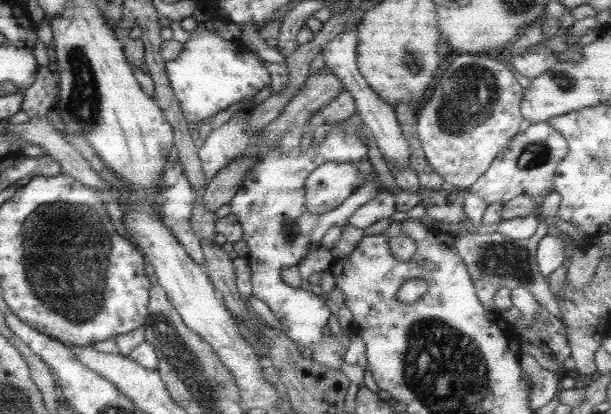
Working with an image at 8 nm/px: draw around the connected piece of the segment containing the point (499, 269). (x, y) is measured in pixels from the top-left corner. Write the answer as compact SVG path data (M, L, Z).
M540 218L536 232L526 240L512 240L506 238L505 236L494 234L488 230L468 230L468 233L463 234L461 238L457 237L454 240L455 251L457 255L461 257L463 264L465 265L466 271L471 278L471 282L475 287L475 295L479 300L479 303L487 310L494 310L494 303L492 302L495 298L496 291L501 288L508 289L527 289L532 298L535 298L535 301L538 303L538 306L546 311L556 323L559 323L560 313L558 308L558 303L556 302L556 297L552 295L552 292L547 288L548 280L547 278L539 274L538 267L536 266L535 252L539 240L545 236L546 233L546 224L543 222L543 218Z

